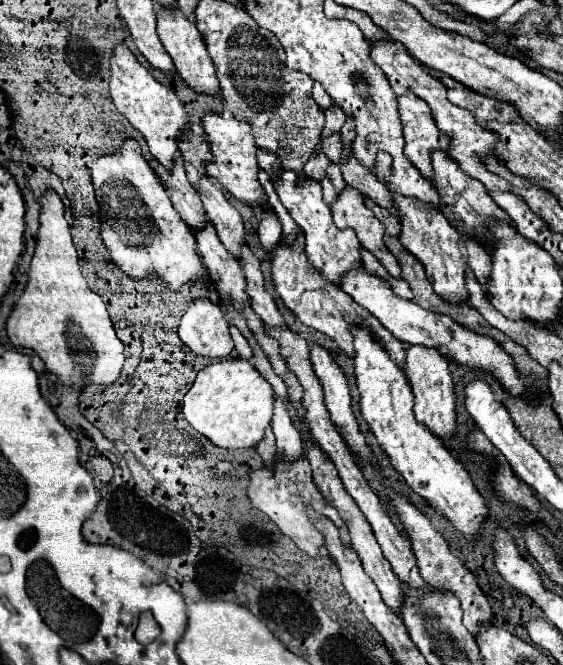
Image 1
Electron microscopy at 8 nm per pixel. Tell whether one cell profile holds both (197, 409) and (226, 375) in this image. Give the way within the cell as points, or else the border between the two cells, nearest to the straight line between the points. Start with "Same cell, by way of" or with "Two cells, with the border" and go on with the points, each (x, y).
Same cell, by way of (210, 389)

